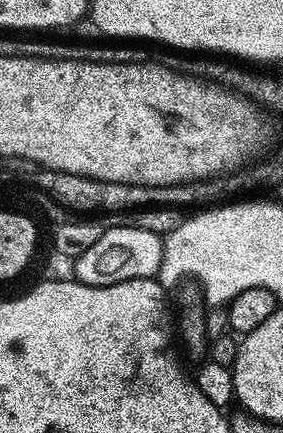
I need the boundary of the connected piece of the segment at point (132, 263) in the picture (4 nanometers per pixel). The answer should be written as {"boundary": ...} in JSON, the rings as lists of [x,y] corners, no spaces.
{"boundary":[[[111,226],[103,236],[82,254],[73,259],[73,277],[89,286],[111,286],[124,280],[154,278],[164,261],[164,238],[144,228]]]}

